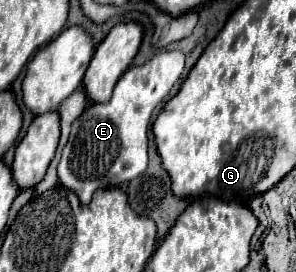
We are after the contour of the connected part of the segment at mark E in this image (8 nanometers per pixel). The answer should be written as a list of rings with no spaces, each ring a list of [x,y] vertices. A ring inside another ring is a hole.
[[[166,51],[154,55],[140,67],[130,67],[114,87],[110,101],[92,103],[74,123],[70,139],[62,151],[58,179],[74,189],[84,205],[94,191],[102,187],[120,187],[132,177],[140,177],[148,165],[148,125],[156,105],[164,101],[184,69],[182,51]]]

